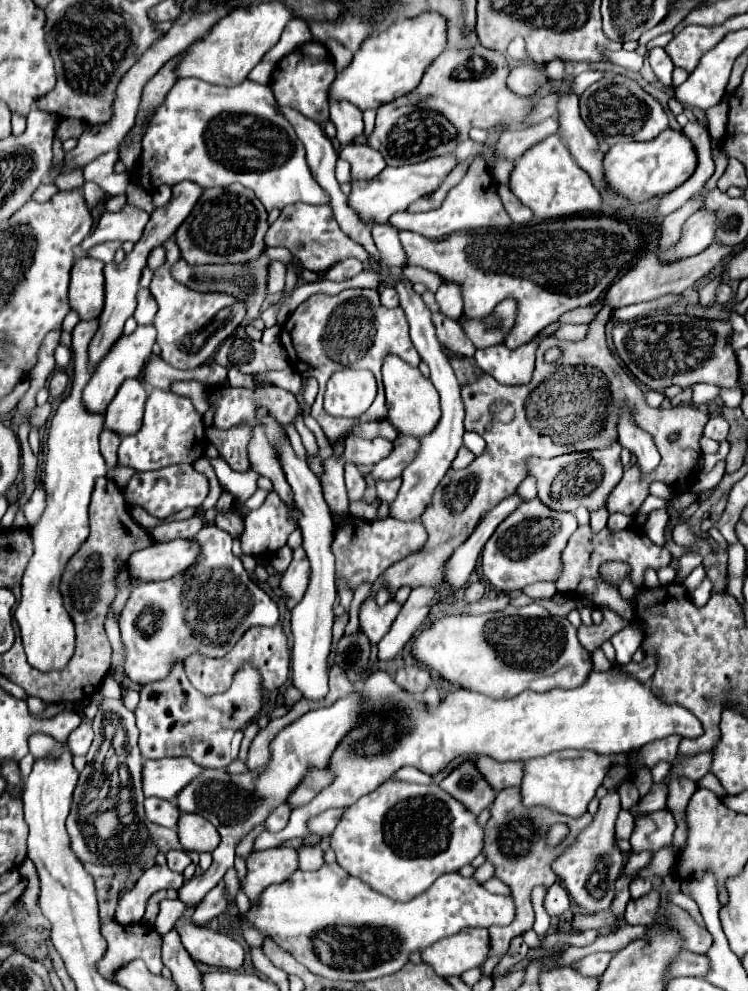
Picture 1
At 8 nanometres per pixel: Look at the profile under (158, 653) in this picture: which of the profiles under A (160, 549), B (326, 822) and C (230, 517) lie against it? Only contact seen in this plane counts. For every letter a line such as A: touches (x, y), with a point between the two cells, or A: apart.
A: touches (179, 572)
B: apart
C: touches (224, 530)

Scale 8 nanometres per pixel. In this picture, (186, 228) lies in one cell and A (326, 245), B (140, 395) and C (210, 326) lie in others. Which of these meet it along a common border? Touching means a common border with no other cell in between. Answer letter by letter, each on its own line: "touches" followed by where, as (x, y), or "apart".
A: touches (264, 235)
B: apart
C: touches (178, 246)

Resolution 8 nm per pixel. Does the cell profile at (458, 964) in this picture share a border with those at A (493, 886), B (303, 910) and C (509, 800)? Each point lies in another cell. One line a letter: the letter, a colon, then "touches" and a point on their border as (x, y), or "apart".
A: apart
B: touches (452, 934)
C: touches (488, 941)

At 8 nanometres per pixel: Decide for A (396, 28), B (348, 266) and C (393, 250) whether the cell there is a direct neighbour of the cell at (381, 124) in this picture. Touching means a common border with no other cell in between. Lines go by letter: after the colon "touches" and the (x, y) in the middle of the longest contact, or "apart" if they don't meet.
A: touches (415, 86)
B: apart
C: apart

